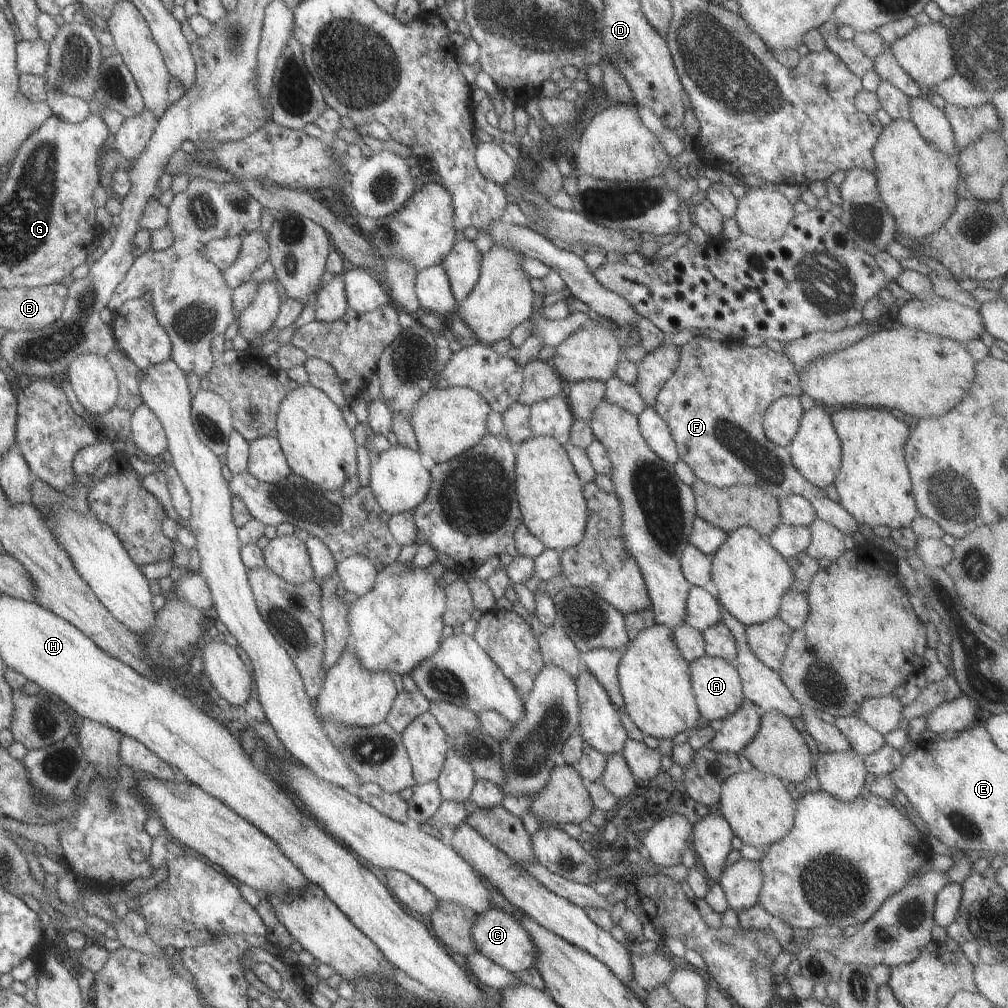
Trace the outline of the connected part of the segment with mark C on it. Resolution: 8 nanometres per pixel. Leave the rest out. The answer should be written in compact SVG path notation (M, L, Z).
M488 907L476 915L470 928L470 937L475 945L475 951L510 973L518 973L534 967L536 948L533 946L530 936L518 921L510 917L504 910Z

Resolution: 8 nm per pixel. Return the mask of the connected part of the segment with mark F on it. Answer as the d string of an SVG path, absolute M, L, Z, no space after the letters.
M695 333L693 340L679 348L675 370L655 395L652 409L666 421L678 452L678 460L687 464L696 480L717 488L729 485L759 485L777 500L788 494L799 495L811 503L818 519L828 522L844 536L852 537L853 532L858 531L856 520L839 504L831 501L823 489L811 485L795 470L786 447L772 443L764 435L762 416L767 406L776 398L785 395L797 397L802 392L798 376L789 359L781 351L772 351L765 345L750 347L727 338L723 341L710 340L700 333Z

